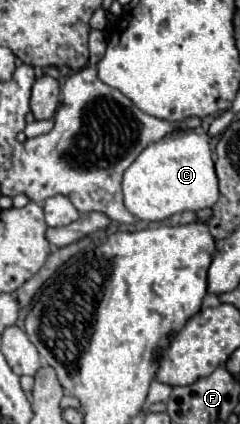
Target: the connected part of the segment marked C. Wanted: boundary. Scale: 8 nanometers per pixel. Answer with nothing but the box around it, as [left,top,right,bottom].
[123,130,217,222]

